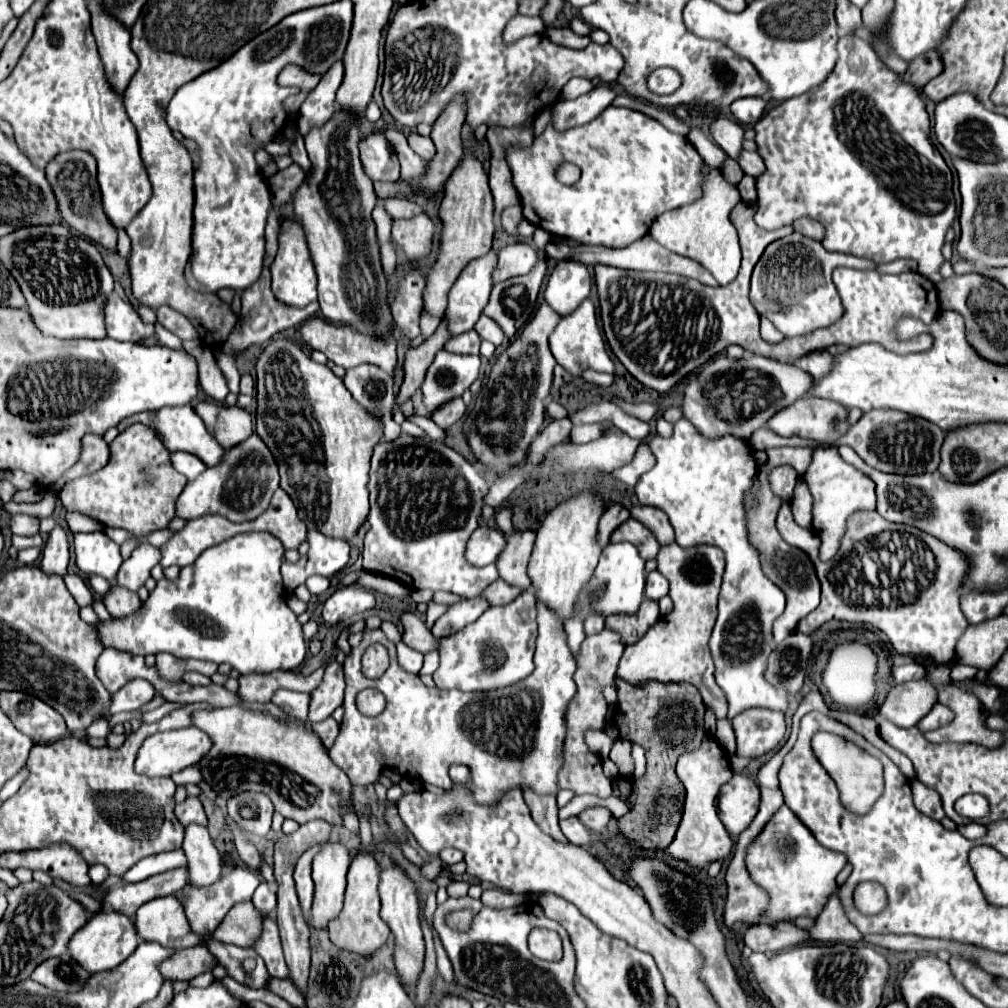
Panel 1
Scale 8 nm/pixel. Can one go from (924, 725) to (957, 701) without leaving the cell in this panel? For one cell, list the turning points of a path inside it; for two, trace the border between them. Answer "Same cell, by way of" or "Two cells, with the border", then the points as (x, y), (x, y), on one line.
Two cells, with the border (925, 735), (927, 732), (947, 727), (953, 721), (954, 712), (947, 708), (947, 706), (938, 703)

